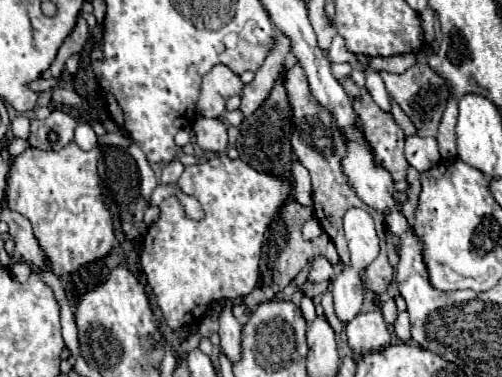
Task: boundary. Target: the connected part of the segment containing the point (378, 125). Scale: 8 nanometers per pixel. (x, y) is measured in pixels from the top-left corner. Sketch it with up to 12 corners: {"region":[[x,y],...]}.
{"region":[[351,77],[339,79],[353,99],[373,155],[393,179],[405,179],[403,129]]}

